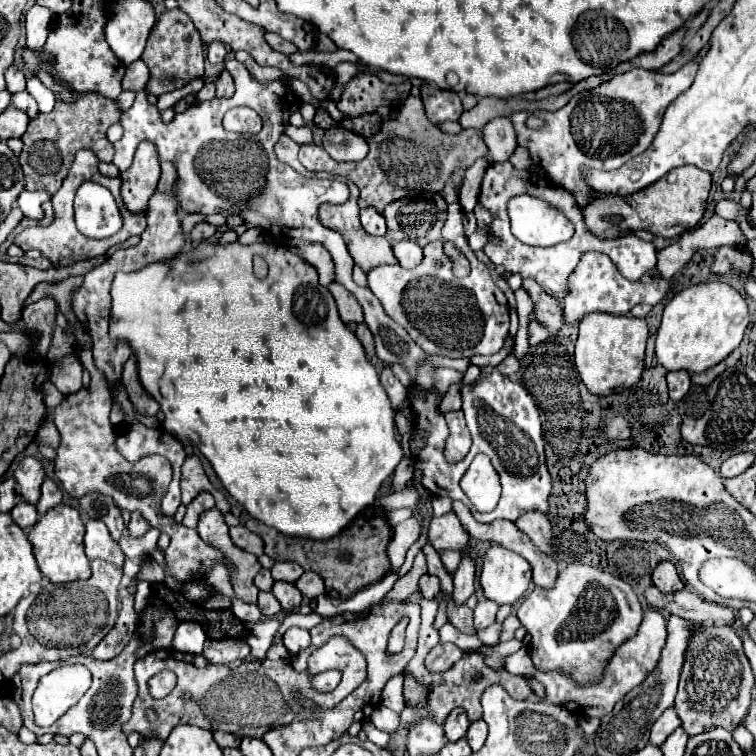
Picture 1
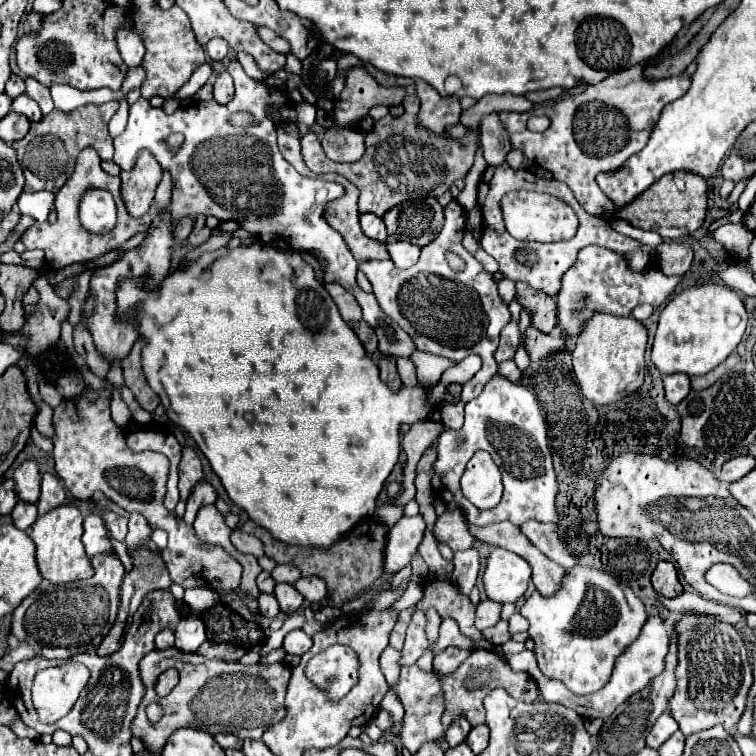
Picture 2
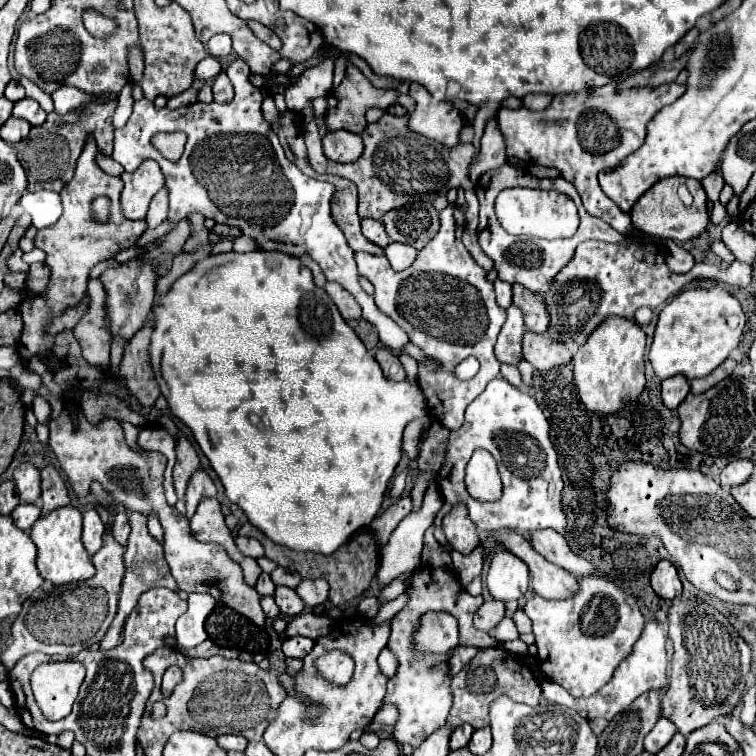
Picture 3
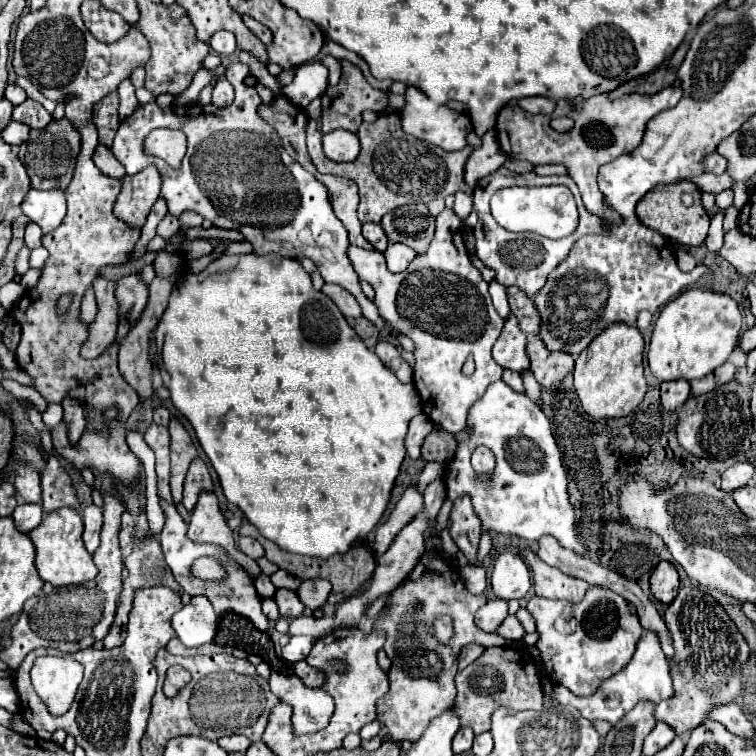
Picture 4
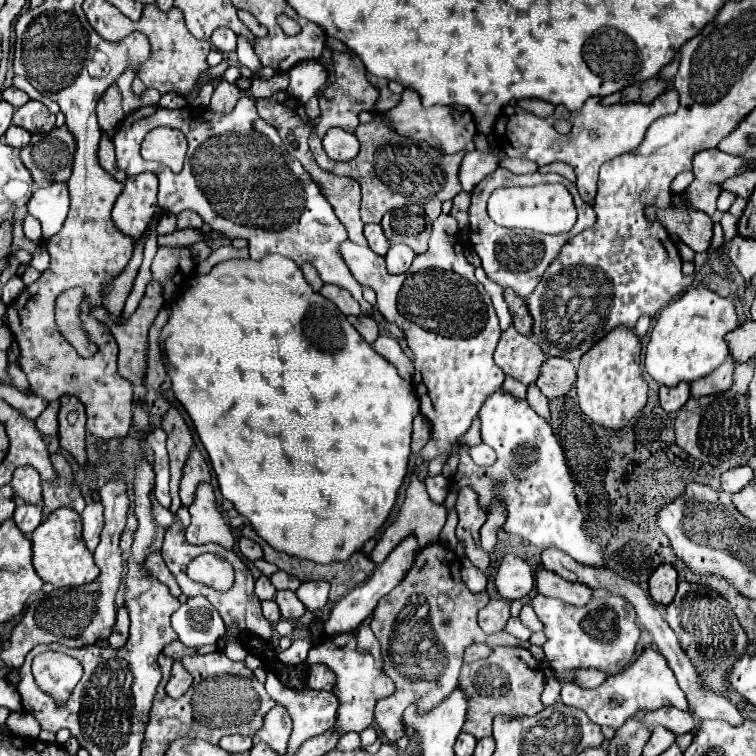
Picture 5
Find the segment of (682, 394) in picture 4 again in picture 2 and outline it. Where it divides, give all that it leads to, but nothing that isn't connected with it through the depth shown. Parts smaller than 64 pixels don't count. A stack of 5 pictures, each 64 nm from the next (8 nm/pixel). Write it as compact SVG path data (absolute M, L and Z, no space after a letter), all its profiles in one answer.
M670 374L670 376L664 376L664 394L666 394L666 400L668 404L676 406L680 404L690 392L690 378L684 376L684 374Z

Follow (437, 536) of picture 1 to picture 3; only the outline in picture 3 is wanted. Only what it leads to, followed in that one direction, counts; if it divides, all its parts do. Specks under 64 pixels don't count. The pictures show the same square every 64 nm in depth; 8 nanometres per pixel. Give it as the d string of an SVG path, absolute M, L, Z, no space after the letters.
M454 504L452 510L444 516L442 528L444 528L448 542L454 546L454 550L462 554L470 554L480 544L476 526L472 524L468 516L466 504Z

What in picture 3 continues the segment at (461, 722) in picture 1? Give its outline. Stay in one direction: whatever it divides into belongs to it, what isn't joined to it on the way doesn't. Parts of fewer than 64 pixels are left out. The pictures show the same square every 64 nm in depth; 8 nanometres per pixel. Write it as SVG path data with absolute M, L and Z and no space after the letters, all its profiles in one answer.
M468 724L458 726L458 728L452 732L452 738L450 738L450 748L452 748L452 750L466 748L466 746L468 746L468 742L470 742L472 732L474 732L474 728L472 728L472 726L468 726Z

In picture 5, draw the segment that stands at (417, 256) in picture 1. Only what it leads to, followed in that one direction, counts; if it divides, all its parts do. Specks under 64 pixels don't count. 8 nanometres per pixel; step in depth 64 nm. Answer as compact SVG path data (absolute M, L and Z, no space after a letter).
M396 244L390 246L388 254L386 254L386 268L390 274L402 274L410 268L412 260L414 260L414 252L410 248L404 248L404 244Z

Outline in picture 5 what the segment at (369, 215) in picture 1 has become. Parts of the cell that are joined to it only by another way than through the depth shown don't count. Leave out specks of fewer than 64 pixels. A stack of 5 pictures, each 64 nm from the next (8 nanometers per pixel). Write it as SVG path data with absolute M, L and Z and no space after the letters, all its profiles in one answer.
M366 224L364 236L366 236L366 240L368 240L368 246L370 246L376 254L386 256L390 244L388 244L388 240L386 240L386 236L384 236L380 224Z

